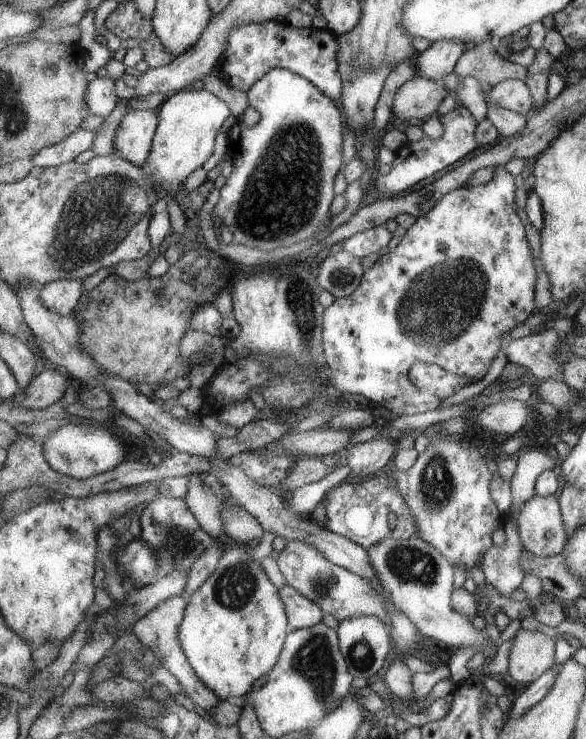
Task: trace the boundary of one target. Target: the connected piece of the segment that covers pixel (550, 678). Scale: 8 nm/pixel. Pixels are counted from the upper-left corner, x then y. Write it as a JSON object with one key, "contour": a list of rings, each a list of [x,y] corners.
{"contour":[[[555,664],[541,678],[527,688],[516,698],[511,709],[513,720],[522,719],[537,703],[546,697],[548,690],[554,685],[562,664]]]}

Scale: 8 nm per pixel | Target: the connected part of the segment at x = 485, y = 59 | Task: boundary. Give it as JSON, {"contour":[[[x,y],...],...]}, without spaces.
{"contour":[[[491,39],[476,44],[474,50],[464,52],[454,73],[461,77],[473,76],[478,82],[492,86],[505,78],[523,79],[526,82],[528,68],[503,58],[495,48],[496,44]]]}

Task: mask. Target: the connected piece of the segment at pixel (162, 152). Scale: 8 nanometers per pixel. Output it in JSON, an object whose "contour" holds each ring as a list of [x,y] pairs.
{"contour":[[[201,86],[174,93],[160,105],[158,112],[160,126],[156,130],[151,155],[142,166],[158,195],[152,213],[167,212],[167,202],[164,201],[167,196],[180,201],[187,194],[183,184],[197,168],[204,168],[205,162],[215,154],[217,134],[232,122],[229,106]]]}

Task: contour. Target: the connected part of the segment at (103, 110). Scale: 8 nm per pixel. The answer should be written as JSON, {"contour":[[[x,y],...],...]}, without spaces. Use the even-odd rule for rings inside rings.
{"contour":[[[93,77],[86,100],[90,114],[106,119],[117,108],[120,99],[113,81],[109,77]]]}

